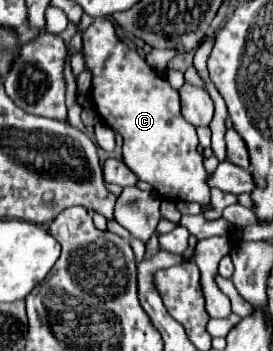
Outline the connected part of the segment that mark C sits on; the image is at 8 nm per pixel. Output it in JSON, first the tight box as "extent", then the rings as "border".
{"extent":[82,20,210,206],"border":[[[92,20],[92,24],[82,32],[82,54],[86,70],[92,74],[92,86],[90,86],[90,102],[102,122],[110,126],[114,132],[118,132],[124,140],[124,162],[126,166],[144,182],[150,182],[154,186],[154,192],[164,200],[188,200],[198,202],[200,206],[210,206],[210,188],[206,184],[206,170],[202,164],[202,154],[198,154],[198,136],[196,128],[184,120],[180,114],[180,98],[178,92],[168,84],[168,80],[154,72],[146,60],[132,50],[128,44],[124,44],[116,36],[114,24],[106,20]]]}

